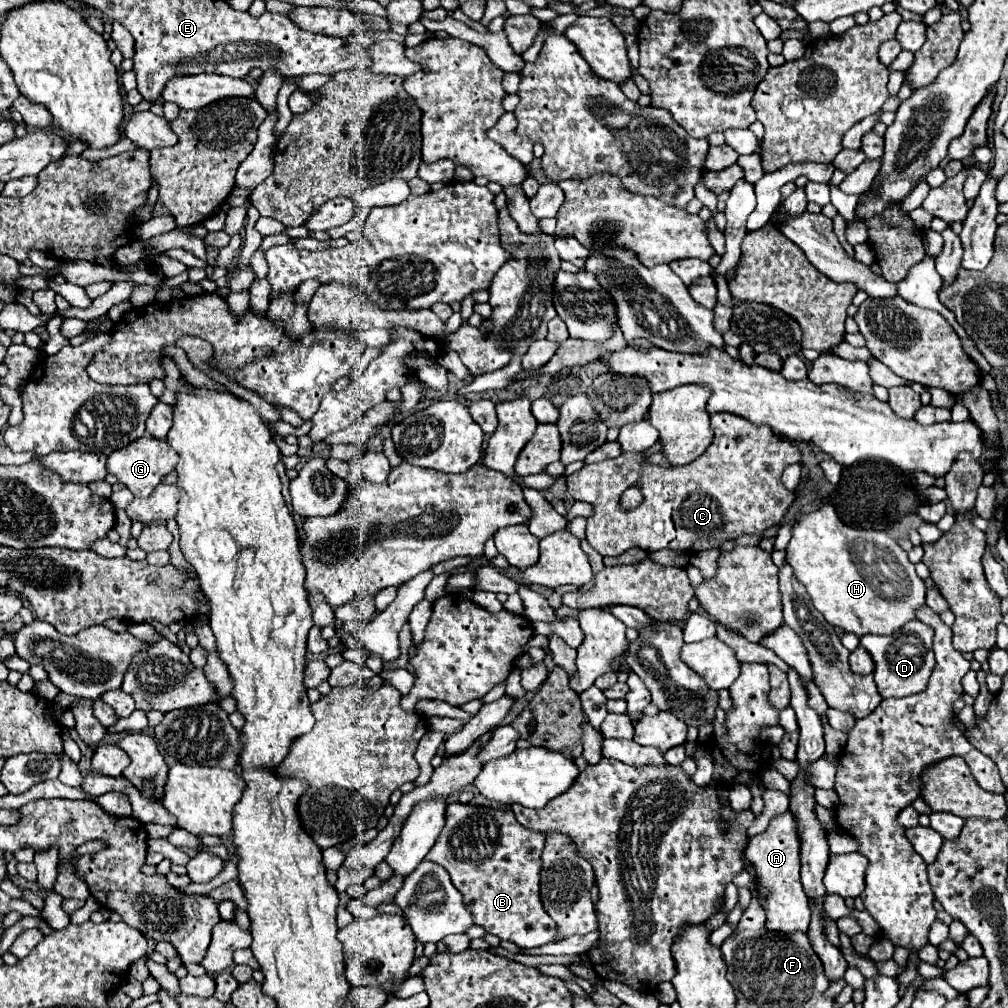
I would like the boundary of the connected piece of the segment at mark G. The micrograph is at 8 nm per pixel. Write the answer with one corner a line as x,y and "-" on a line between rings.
142,436
140,440
134,440
132,444
120,450
114,450
108,456
106,468
108,468
108,474
114,474
118,482
122,482
134,496
146,498
160,484
162,476
174,470
176,462
178,462
178,454
168,446
166,440
156,440
154,436

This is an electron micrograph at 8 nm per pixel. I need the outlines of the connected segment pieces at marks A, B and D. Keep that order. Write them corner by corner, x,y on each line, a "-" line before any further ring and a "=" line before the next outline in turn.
786,812
772,818
766,832
752,836
746,848
746,858
750,860
758,880
760,906
766,910
766,930
782,934
808,932
810,906
800,884
800,842
792,814
=
448,804
446,826
442,828
436,844
428,852
428,860
440,864
448,874
456,890
464,896
464,906
472,912
474,924
486,932
496,934
500,940
510,940
520,948
538,948
556,942
556,924
548,912
544,912
540,900
540,856
546,836
524,828
510,808
484,808
470,804
=
910,620
904,628
900,628
900,632
894,632
892,636
862,636
860,646
866,648
876,662
874,680
882,698
906,698
924,692
924,688
928,686
936,658
932,652
932,628
928,628
926,624

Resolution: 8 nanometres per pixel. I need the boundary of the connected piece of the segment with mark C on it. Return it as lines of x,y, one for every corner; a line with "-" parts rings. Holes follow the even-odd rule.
726,412
712,414
710,426
714,432
710,448
684,468
658,468
646,464
642,454
622,454
620,458
610,458
598,464
584,464
578,472
566,476
568,494
574,500
596,506
594,516
588,518
586,526
586,540
594,550
598,550
602,556
618,556
630,548
642,548
646,552
670,548
676,552
694,554
700,550
718,548
726,540
734,540
742,534
764,534
782,520
794,500
794,492
784,488
780,476
788,464
800,462
798,446
774,434
768,426
750,424
748,420
-
634,484
642,488
644,502
634,510
620,510
620,494

